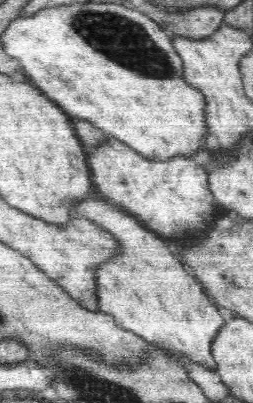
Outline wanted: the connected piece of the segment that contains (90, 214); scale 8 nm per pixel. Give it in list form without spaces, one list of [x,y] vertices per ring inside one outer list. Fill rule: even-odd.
[[[95,194],[81,202],[74,202],[72,218],[94,220],[118,242],[120,251],[96,271],[99,312],[114,317],[121,329],[138,334],[151,344],[170,352],[174,359],[188,358],[210,370],[217,369],[211,345],[218,330],[233,313],[217,306],[205,294],[188,269],[170,253],[167,240],[144,226],[138,218]]]

